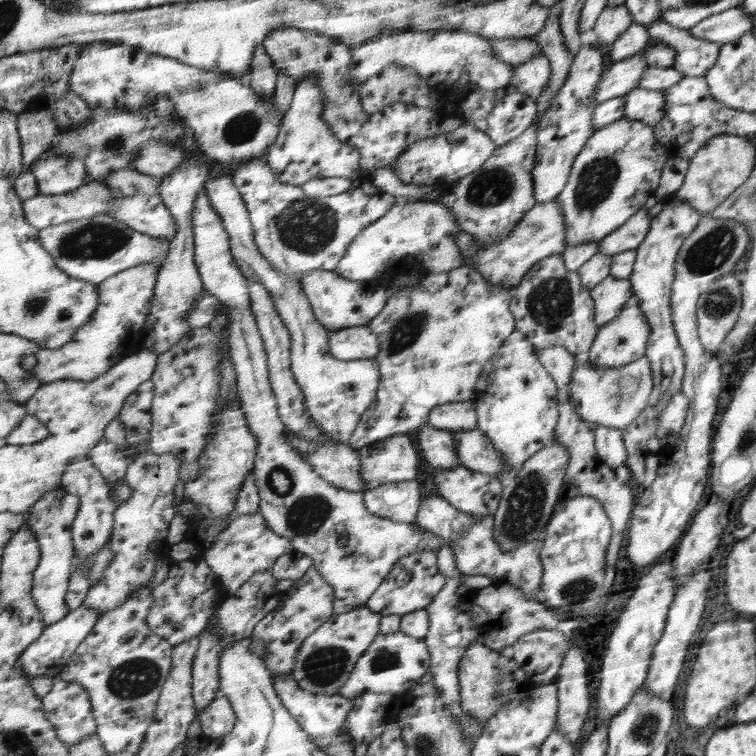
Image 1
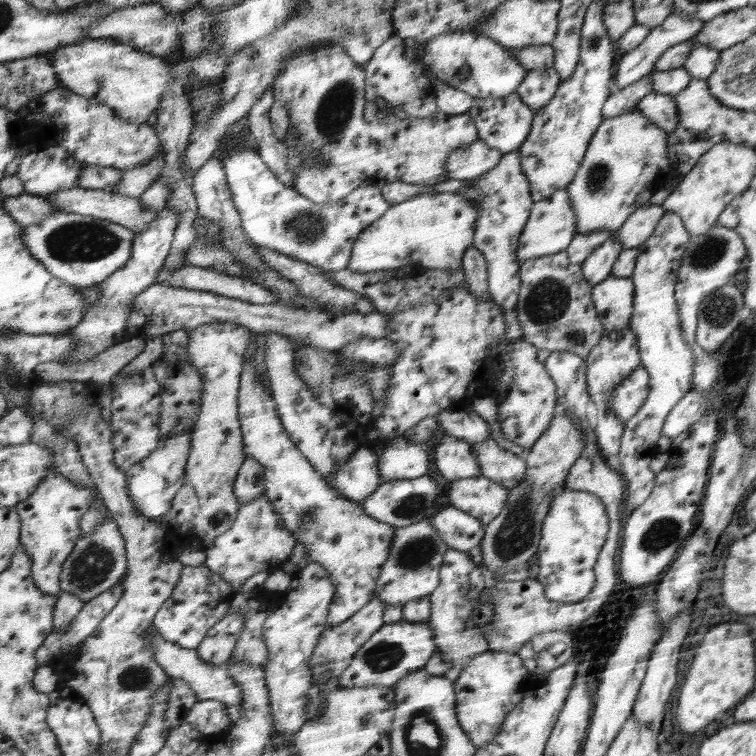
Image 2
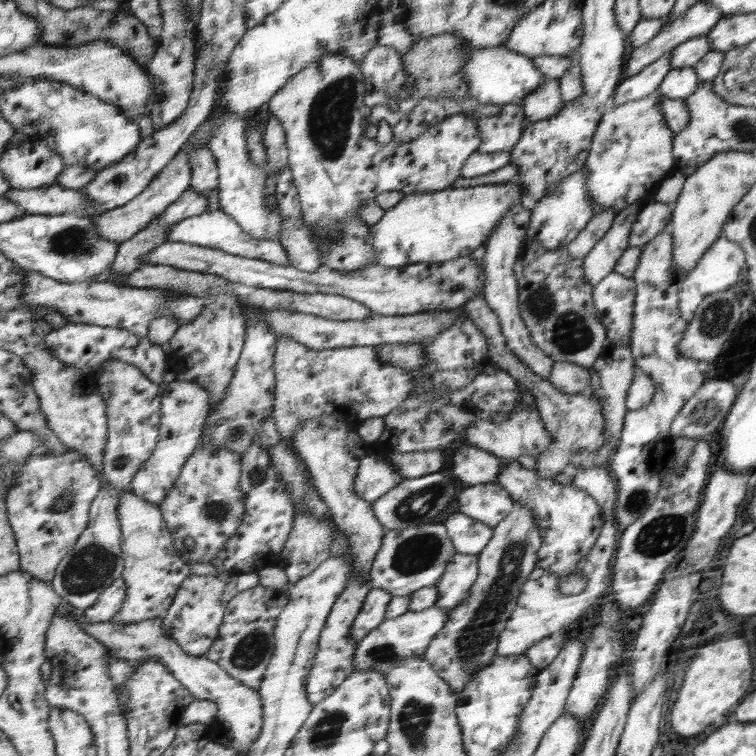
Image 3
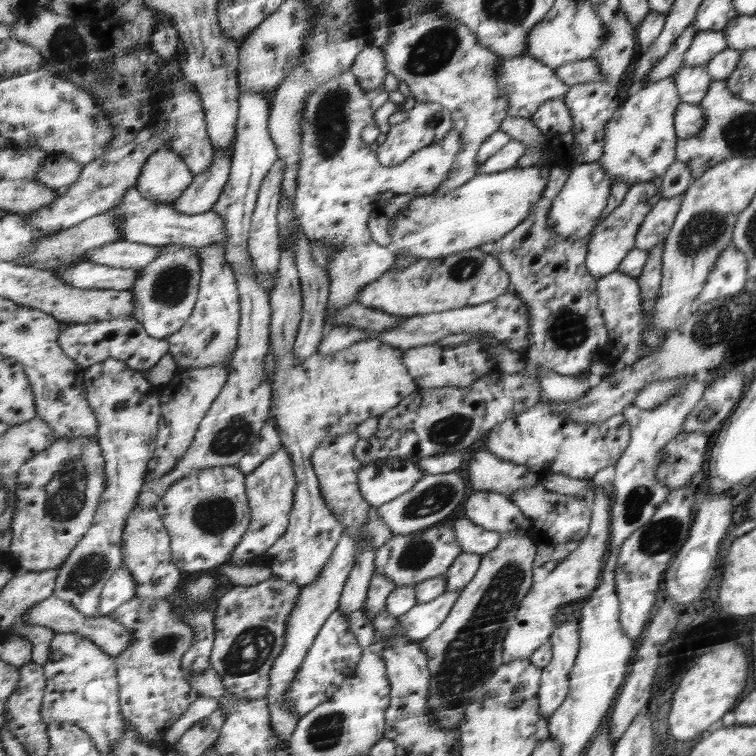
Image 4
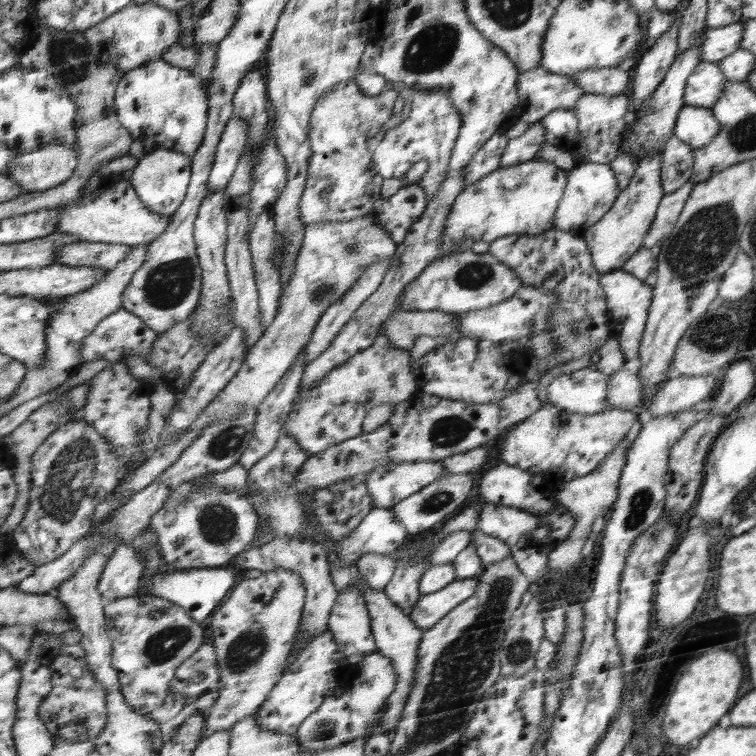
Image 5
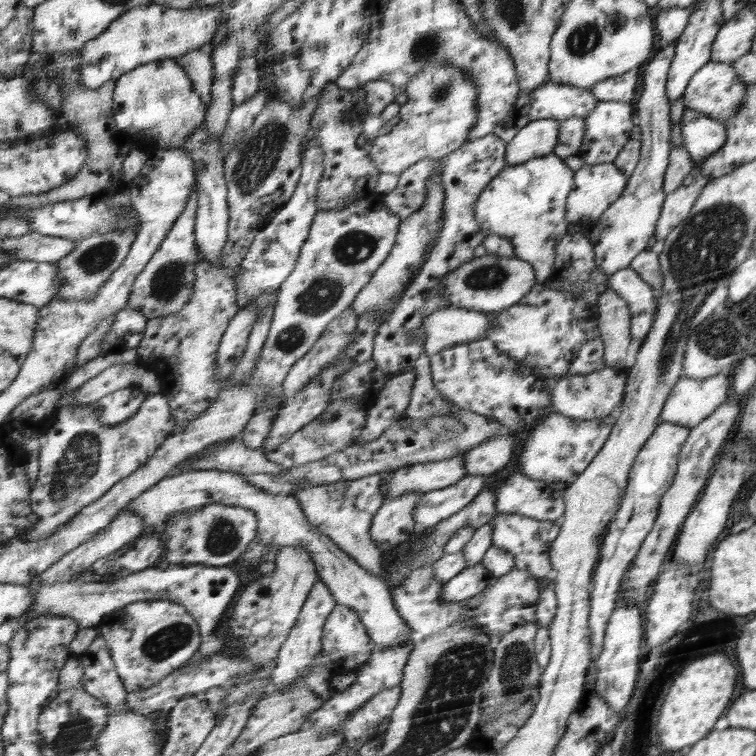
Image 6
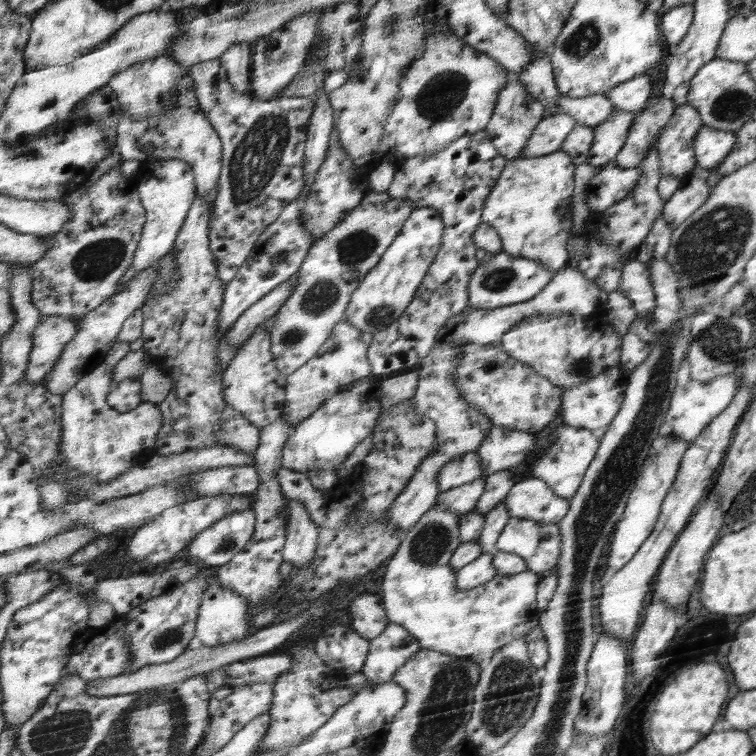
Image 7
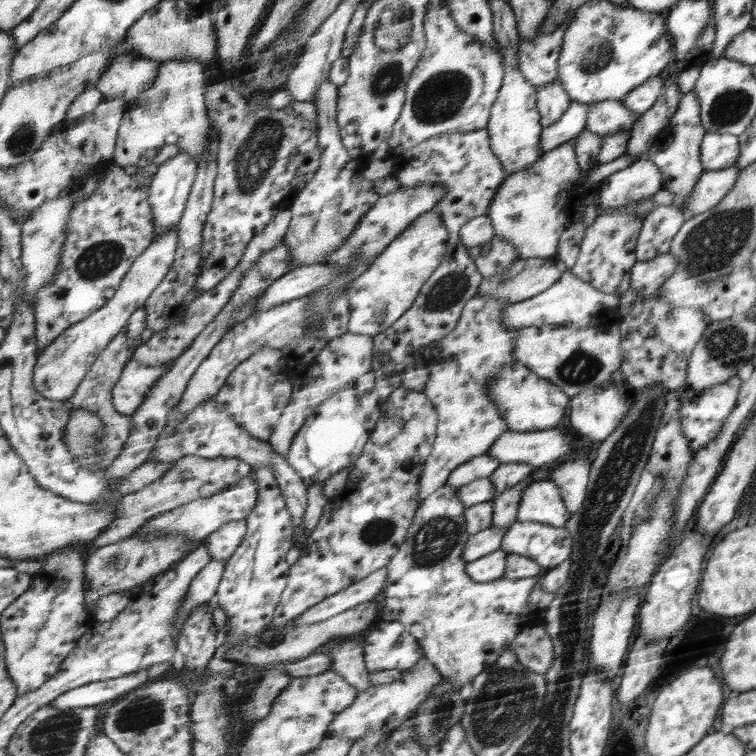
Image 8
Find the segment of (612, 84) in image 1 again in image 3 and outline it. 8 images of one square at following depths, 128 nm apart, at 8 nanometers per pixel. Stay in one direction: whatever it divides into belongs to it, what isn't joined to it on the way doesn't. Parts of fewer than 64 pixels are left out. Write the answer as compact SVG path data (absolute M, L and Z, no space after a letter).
M699 1L691 6L680 18L673 22L666 22L662 30L650 42L643 47L634 48L630 53L630 59L623 70L626 80L640 72L641 68L652 64L668 51L672 51L678 45L682 45L688 39L706 35L716 23L723 17L712 3Z

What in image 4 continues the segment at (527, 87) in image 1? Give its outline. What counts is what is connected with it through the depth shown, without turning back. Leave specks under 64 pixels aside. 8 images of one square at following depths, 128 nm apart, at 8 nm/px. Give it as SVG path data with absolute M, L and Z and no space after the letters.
M563 98L546 101L530 119L543 134L567 134L573 128L573 120Z

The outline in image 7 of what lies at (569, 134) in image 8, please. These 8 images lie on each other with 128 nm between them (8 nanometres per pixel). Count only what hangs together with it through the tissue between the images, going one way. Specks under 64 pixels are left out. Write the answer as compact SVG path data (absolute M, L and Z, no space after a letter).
M566 113L544 116L533 128L520 158L536 158L558 151L576 125L576 119Z

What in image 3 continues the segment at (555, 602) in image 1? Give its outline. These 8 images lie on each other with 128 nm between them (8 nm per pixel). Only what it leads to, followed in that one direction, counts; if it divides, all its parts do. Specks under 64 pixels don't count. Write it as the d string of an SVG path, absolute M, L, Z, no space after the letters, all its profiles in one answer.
M500 458L503 468L497 483L507 490L513 502L523 502L534 511L536 523L542 531L543 544L538 552L537 568L561 580L562 594L573 595L584 590L585 578L576 573L576 563L594 546L602 528L602 509L593 496L572 484L556 483L552 479L540 478L534 470L524 467L517 459Z

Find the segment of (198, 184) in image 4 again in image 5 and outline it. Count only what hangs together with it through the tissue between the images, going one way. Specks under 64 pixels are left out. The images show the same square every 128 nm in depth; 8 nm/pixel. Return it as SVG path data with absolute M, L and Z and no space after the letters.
M237 114L228 119L215 152L205 196L215 190L224 189L232 178L239 158L245 150L247 126L248 123Z

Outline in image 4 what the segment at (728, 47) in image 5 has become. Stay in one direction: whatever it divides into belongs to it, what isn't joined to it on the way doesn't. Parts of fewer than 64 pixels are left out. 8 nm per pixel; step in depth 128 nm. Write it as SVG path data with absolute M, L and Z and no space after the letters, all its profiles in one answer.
M722 31L699 32L684 55L684 67L704 65L728 47L726 35Z

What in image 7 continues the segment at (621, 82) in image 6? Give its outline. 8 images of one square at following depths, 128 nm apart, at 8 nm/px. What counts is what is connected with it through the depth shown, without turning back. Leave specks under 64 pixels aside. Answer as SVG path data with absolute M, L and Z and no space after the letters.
M640 74L640 78L620 83L604 95L611 99L617 108L638 113L652 103L652 84L652 78L648 74Z

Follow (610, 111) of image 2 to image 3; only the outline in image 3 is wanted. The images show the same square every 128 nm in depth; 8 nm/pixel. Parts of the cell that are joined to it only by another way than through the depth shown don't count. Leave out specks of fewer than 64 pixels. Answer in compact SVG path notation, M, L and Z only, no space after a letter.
M668 51L652 64L641 68L638 74L620 83L613 94L610 107L620 106L622 103L648 96L652 91L656 91L664 81L665 74L671 69L670 57L671 51Z

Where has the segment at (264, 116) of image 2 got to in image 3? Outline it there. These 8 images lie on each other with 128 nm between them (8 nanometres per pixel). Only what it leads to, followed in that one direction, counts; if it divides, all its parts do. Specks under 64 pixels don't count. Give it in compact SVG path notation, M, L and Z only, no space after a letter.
M288 164L277 170L276 182L275 200L281 214L279 243L286 251L290 266L312 273L321 267L321 259L309 230L301 221L297 188Z

